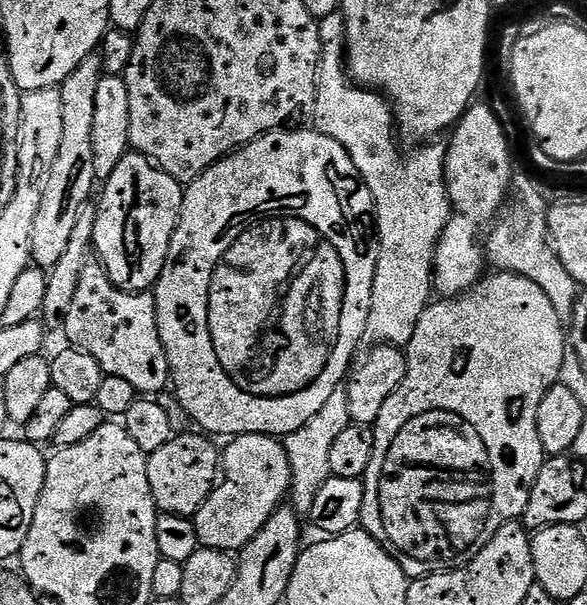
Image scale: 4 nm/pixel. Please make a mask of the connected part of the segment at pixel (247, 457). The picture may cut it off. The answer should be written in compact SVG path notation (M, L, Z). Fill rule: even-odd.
M240 434L228 442L231 443L227 450L225 446L221 454L221 470L225 477L194 514L193 521L200 546L238 552L261 532L261 528L265 528L269 516L284 505L291 489L291 469L286 445L278 437Z

